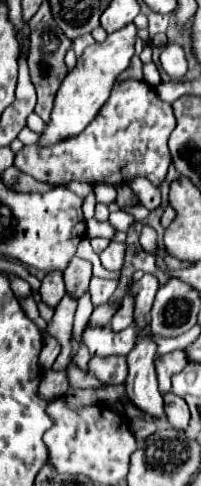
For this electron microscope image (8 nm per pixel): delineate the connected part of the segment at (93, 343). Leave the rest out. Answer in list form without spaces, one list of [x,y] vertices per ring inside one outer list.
[[[110,326],[104,328],[94,328],[94,330],[84,330],[82,342],[88,346],[90,354],[98,356],[108,356],[108,354],[128,354],[138,340],[138,332],[134,326],[122,330],[122,332],[112,332]]]

